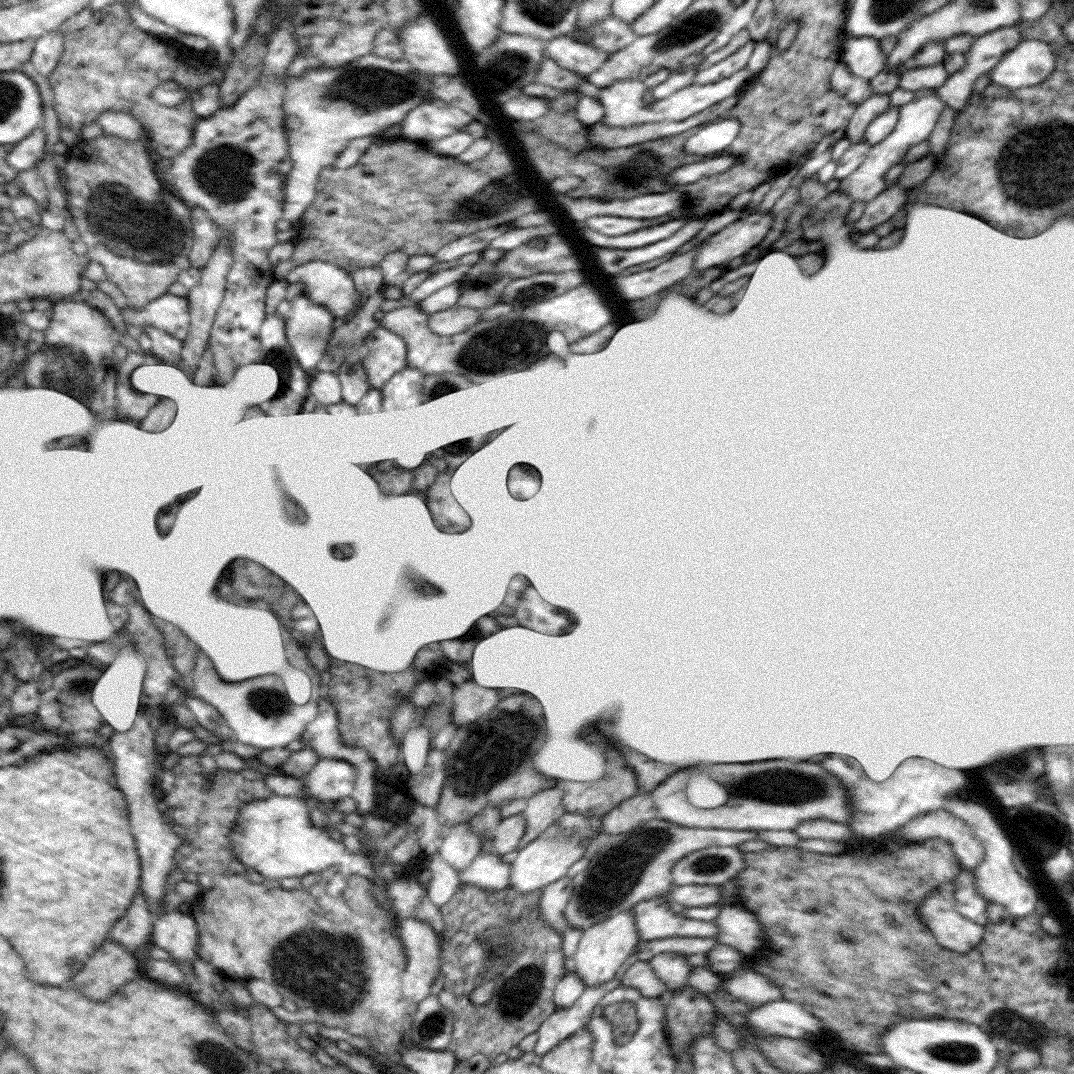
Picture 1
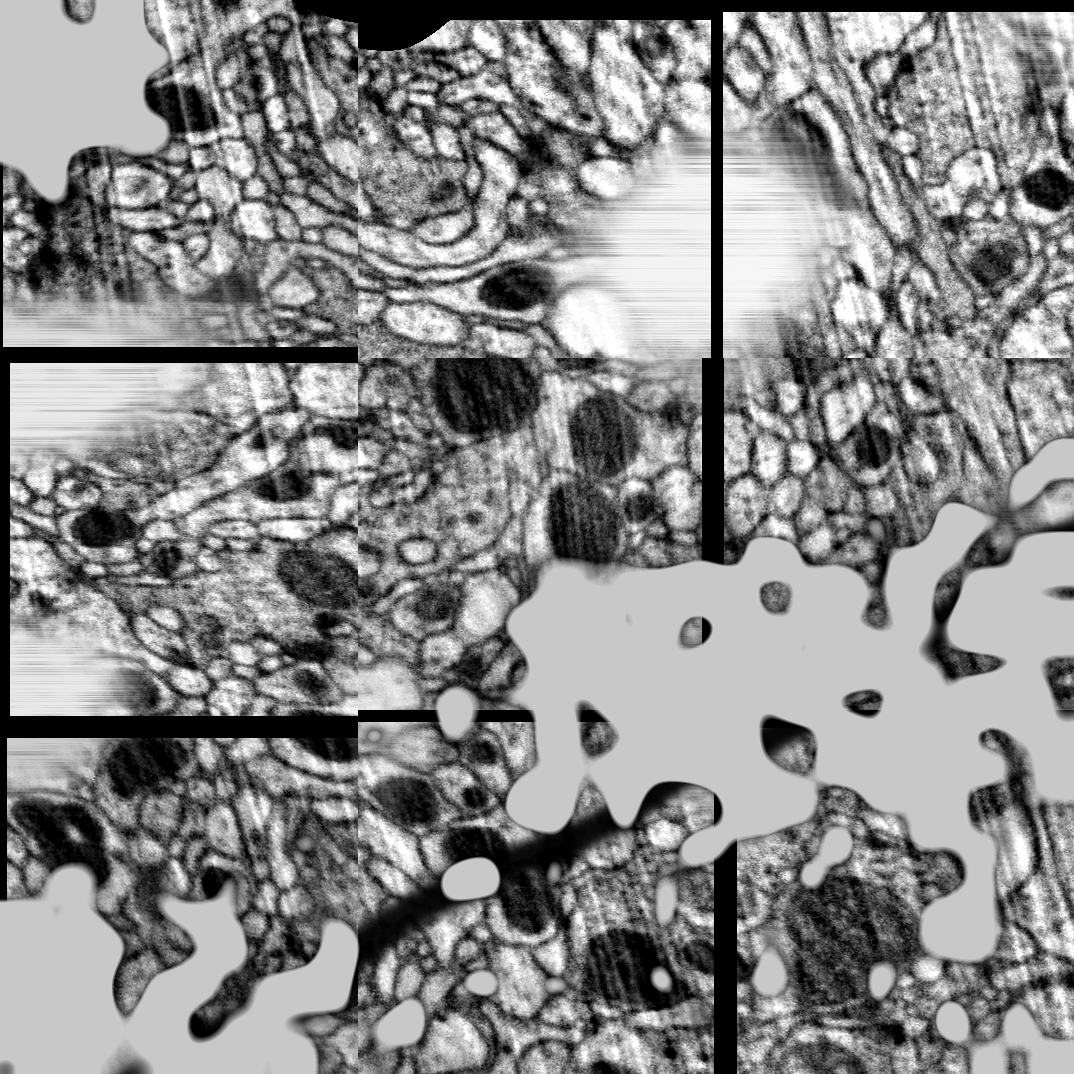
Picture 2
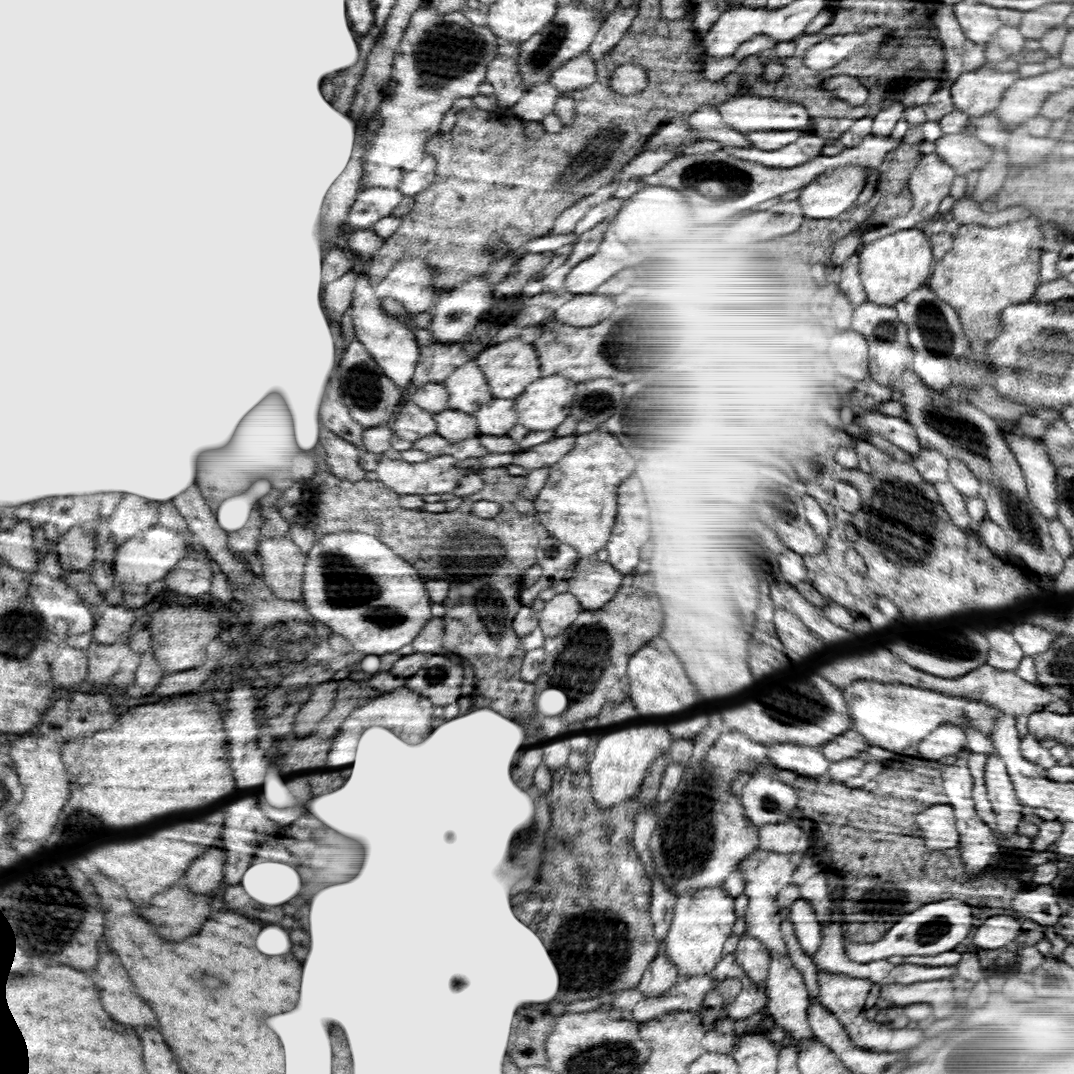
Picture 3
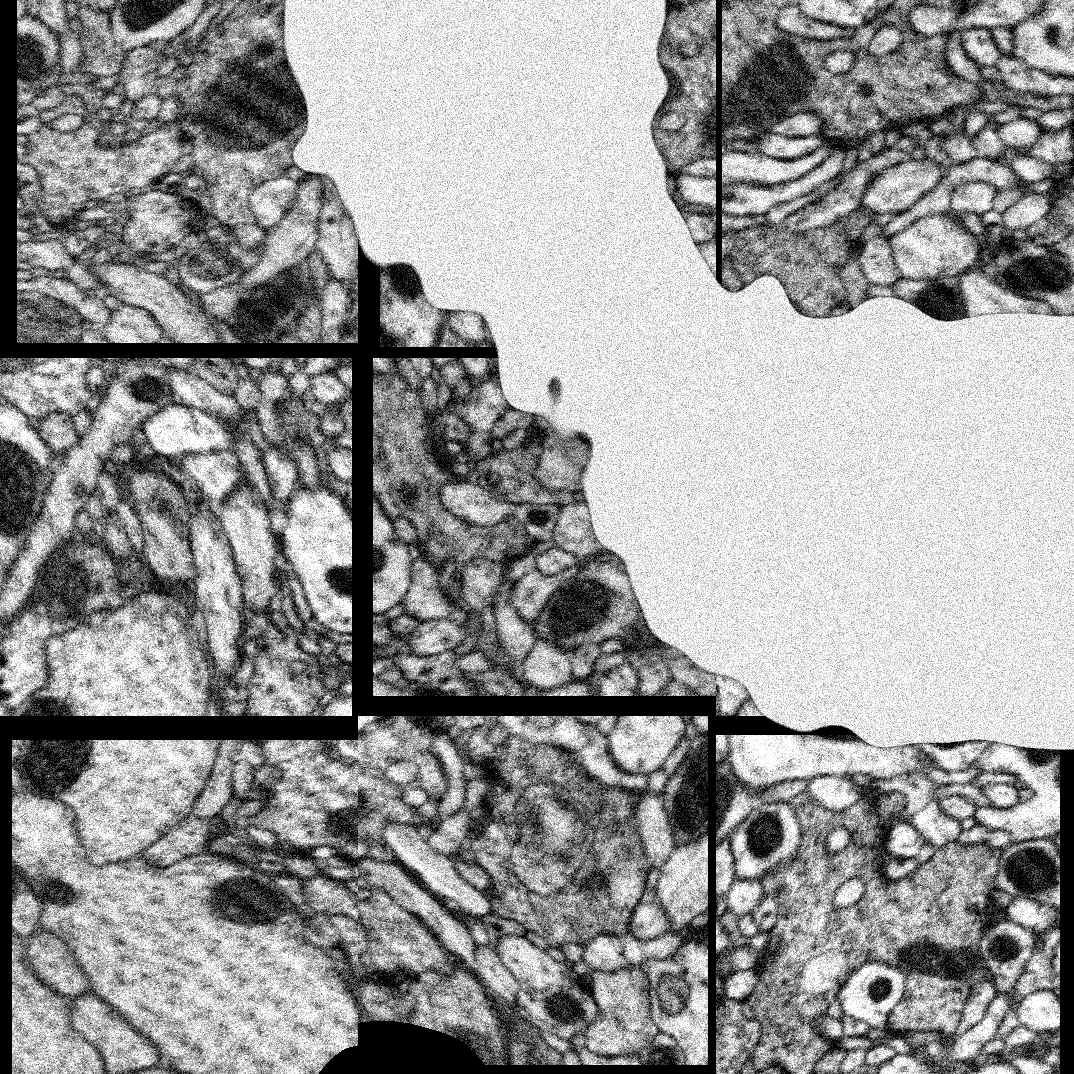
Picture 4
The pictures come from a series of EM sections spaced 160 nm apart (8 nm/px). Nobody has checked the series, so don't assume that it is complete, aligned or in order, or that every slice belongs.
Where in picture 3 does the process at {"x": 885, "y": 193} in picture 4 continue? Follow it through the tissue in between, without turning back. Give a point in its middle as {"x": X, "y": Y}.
{"x": 830, "y": 194}

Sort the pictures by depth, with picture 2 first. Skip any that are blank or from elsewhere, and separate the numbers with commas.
2, 3, 1, 4

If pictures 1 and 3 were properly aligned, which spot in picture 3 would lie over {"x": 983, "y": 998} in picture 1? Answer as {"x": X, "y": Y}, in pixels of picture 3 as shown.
{"x": 965, "y": 886}

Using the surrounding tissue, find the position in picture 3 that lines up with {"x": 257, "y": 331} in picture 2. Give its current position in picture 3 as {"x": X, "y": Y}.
{"x": 954, "y": 222}

